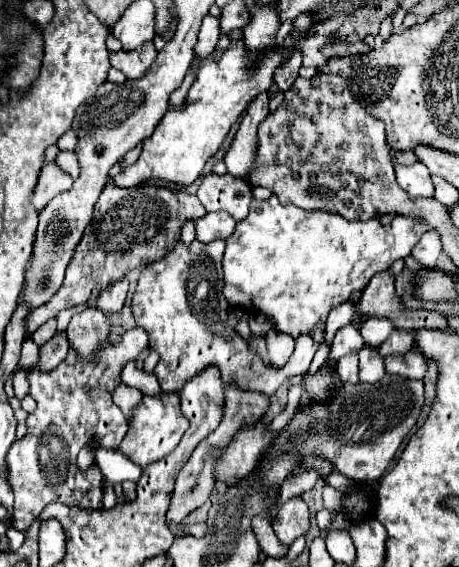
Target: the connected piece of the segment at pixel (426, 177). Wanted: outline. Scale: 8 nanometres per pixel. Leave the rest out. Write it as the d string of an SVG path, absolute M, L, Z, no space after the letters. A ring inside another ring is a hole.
M422 163L414 165L396 165L396 181L410 195L410 199L430 199L434 197L434 185L430 179L430 171Z

